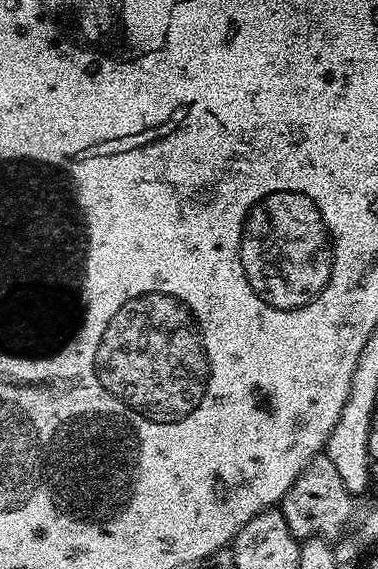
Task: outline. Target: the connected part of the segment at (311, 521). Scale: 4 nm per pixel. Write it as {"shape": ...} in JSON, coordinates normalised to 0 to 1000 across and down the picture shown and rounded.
{"shape":[[[862,798],[833,801],[788,833],[778,854],[757,861],[741,877],[741,902],[757,910],[757,924],[767,924],[767,938],[802,953],[828,946],[878,946],[910,928],[910,919],[931,907],[931,879],[937,866],[915,861],[915,847],[905,847],[884,812]]]}

